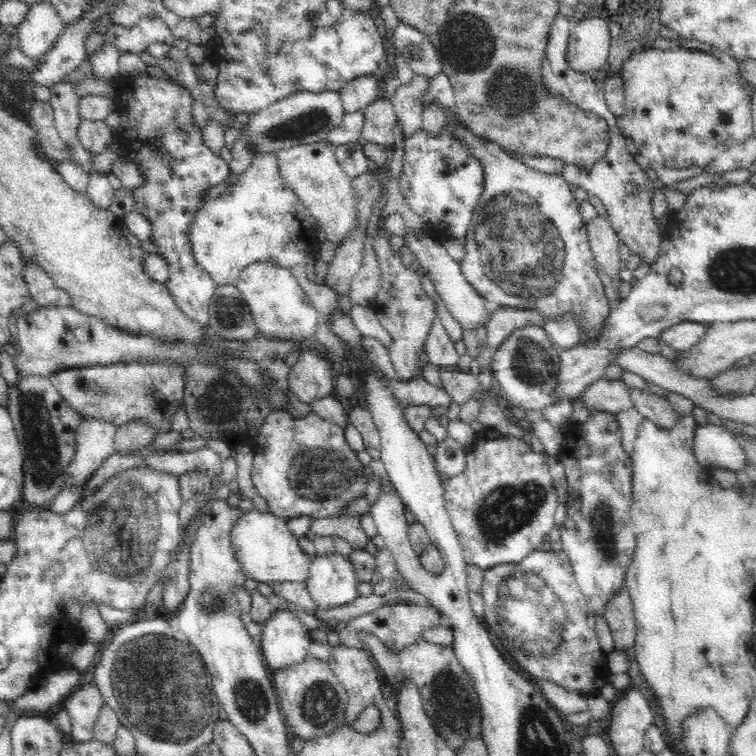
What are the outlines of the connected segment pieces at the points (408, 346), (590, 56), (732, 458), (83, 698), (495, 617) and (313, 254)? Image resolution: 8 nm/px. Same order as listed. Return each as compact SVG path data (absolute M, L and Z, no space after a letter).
M380 229L377 230L376 238L374 238L374 248L383 269L383 276L380 293L372 308L382 328L393 338L394 342L387 347L387 352L396 372L396 378L400 382L408 382L421 374L418 357L428 336L428 330L432 326L435 303L421 288L420 274L416 268L404 267L400 255L390 250L390 244Z
M600 16L584 17L572 27L568 61L583 71L606 66L612 42L610 22Z
M703 423L693 432L692 448L697 461L707 468L736 472L746 463L745 452L733 437L733 431L718 424Z
M86 684L65 698L62 708L68 712L72 728L68 739L80 743L94 737L93 724L102 702L103 697L94 684Z
M538 548L521 561L482 569L479 593L483 598L481 619L484 625L501 638L504 648L510 652L514 662L526 674L530 674L533 683L551 682L558 688L587 696L599 694L602 685L612 674L607 665L609 653L602 650L594 631L594 610L588 606L579 589L573 568L561 550L545 551Z
M275 153L258 154L250 166L238 173L236 182L202 206L192 224L192 248L198 264L212 276L217 286L235 285L240 272L254 262L270 262L287 269L306 292L317 314L335 332L339 304L334 292L308 280L308 260L317 260L319 222L311 215L294 189L280 176Z

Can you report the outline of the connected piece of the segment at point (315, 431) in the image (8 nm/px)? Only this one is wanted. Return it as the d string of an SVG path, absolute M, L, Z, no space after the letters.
M312 410L301 417L271 411L249 444L253 452L250 480L254 492L262 500L266 500L264 504L272 514L286 523L290 518L302 515L309 515L314 519L334 516L345 502L365 494L366 481L362 477L364 467L358 461L356 453L347 445L344 429L325 421Z

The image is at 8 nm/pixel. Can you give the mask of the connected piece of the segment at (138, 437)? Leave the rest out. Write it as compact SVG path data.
M128 422L115 427L113 438L114 453L120 455L136 454L138 450L147 448L154 441L155 434L143 424Z

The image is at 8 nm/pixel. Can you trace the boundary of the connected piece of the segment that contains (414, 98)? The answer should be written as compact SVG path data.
M414 75L410 83L400 85L389 98L396 130L400 132L402 142L412 138L420 128L423 108L420 106L419 98L424 87L428 87L427 80Z

